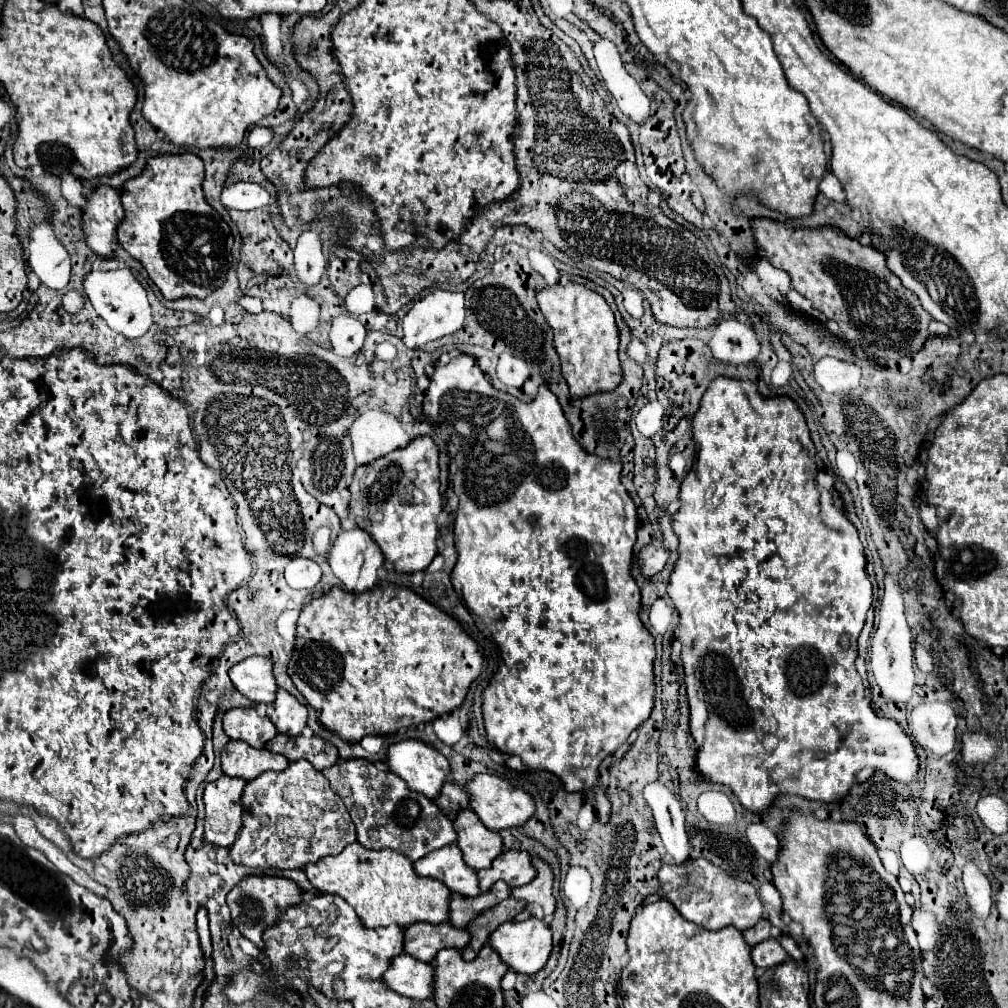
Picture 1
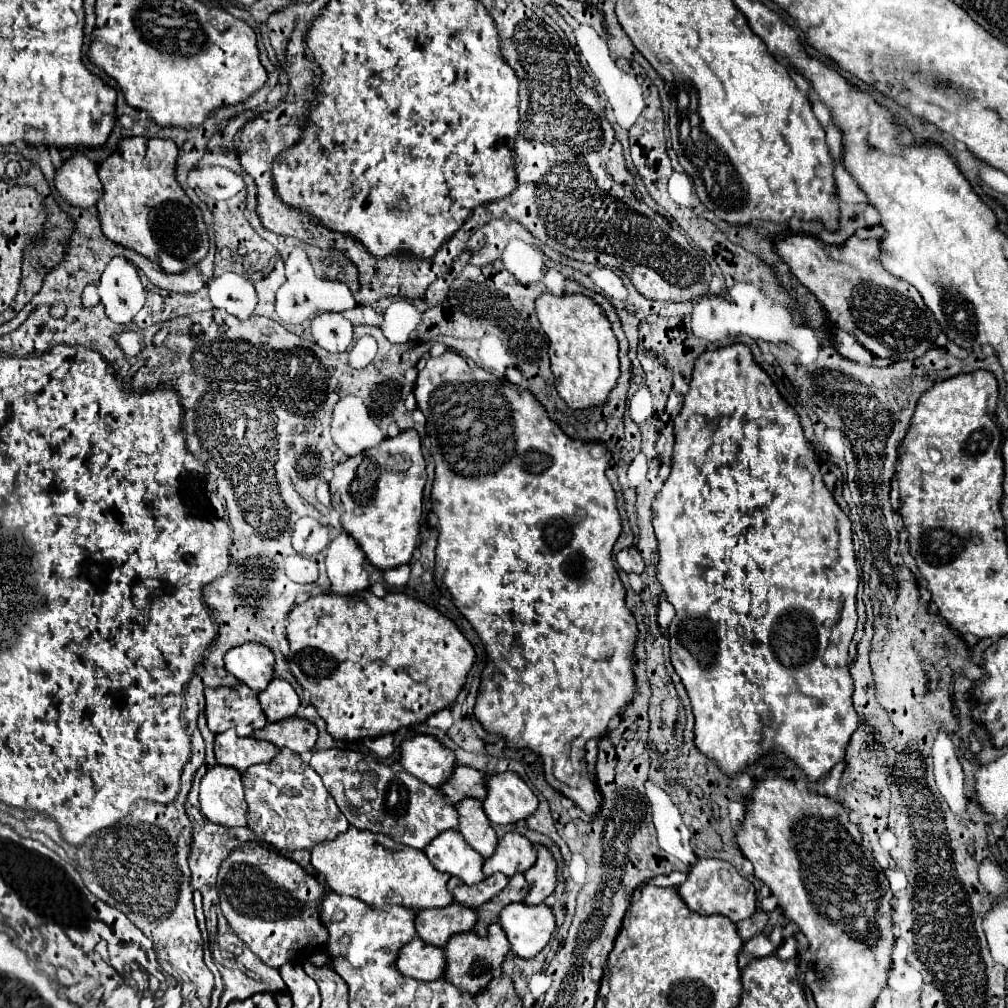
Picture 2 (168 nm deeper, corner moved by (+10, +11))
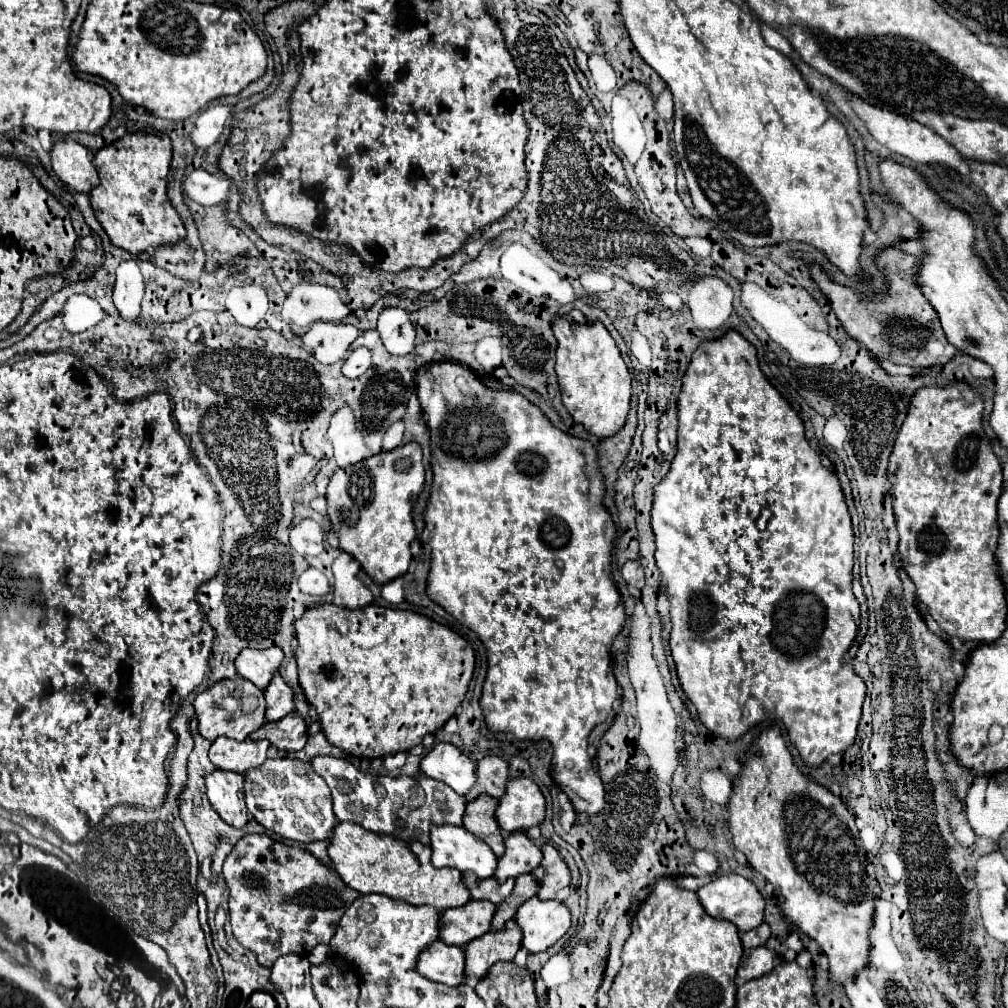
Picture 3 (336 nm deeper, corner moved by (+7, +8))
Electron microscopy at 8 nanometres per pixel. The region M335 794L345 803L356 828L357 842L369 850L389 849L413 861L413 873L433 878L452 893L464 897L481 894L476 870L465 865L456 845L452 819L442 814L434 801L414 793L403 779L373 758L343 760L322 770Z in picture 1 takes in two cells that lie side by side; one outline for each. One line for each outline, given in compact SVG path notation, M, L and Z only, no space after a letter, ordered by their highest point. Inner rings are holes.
M373 758L343 760L322 770L335 794L345 803L356 828L357 842L369 850L389 849L411 861L442 846L456 843L452 819L442 814L434 801L414 793L403 779Z
M456 843L442 846L413 861L413 873L421 878L433 878L452 893L464 897L481 894L476 870L465 865Z

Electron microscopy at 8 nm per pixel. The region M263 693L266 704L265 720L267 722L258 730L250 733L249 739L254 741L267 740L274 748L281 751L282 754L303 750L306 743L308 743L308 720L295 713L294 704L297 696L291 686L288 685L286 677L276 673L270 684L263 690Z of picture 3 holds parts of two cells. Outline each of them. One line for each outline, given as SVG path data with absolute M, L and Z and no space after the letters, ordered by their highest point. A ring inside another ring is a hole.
M276 673L270 684L263 690L265 699L265 720L274 722L295 713L296 694L288 685L286 677Z
M296 713L287 714L278 721L267 721L249 735L254 741L267 740L282 754L303 750L308 737L308 720Z

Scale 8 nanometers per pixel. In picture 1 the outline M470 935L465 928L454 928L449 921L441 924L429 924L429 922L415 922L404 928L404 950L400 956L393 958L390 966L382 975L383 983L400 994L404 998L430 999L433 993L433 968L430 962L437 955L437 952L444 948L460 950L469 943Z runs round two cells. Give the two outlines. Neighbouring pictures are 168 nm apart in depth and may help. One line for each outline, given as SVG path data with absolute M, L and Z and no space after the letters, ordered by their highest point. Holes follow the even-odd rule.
M449 921L441 924L415 922L404 928L404 954L417 961L430 963L437 952L444 948L460 950L469 943L470 935L465 928L454 928Z
M408 954L393 958L382 977L387 988L404 998L426 1000L433 993L432 964L417 961Z

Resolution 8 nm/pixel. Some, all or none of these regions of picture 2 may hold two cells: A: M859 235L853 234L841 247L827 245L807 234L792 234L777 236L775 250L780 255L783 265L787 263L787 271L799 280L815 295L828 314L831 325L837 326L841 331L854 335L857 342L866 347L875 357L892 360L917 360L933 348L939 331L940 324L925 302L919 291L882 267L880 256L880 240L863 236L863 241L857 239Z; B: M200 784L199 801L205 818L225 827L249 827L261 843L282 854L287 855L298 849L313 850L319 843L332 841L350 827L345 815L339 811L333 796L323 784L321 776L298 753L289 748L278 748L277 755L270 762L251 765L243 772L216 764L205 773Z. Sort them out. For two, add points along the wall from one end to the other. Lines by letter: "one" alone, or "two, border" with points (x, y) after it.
A: one
B: two, border (241, 772), (240, 780), (243, 797), (247, 806), (245, 816), (248, 826)

